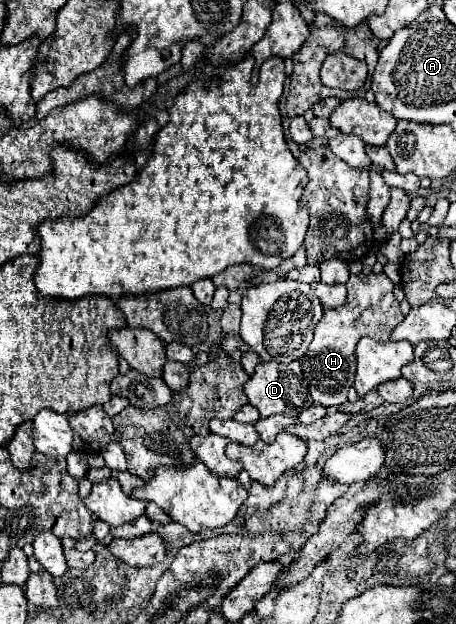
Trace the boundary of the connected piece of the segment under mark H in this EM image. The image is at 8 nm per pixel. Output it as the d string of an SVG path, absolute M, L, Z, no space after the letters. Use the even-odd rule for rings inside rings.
M358 273L352 275L346 283L348 297L346 303L334 309L324 311L322 321L314 329L314 339L310 349L300 359L304 377L310 387L310 395L316 405L326 409L336 409L346 403L346 393L354 385L354 347L362 337L372 337L376 341L388 341L392 329L404 319L400 305L392 293L394 285L386 273Z

